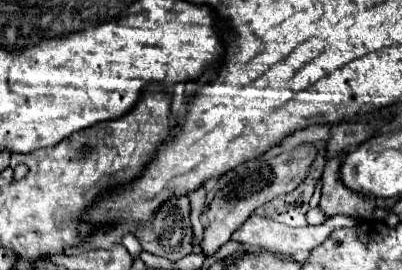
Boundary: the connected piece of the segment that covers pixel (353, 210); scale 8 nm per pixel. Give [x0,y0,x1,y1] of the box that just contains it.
[320,158,370,218]

